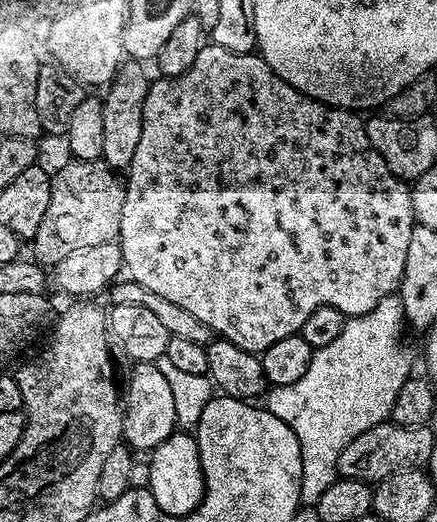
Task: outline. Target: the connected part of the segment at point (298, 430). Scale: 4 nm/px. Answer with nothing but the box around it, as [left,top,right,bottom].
[266,295,412,506]

